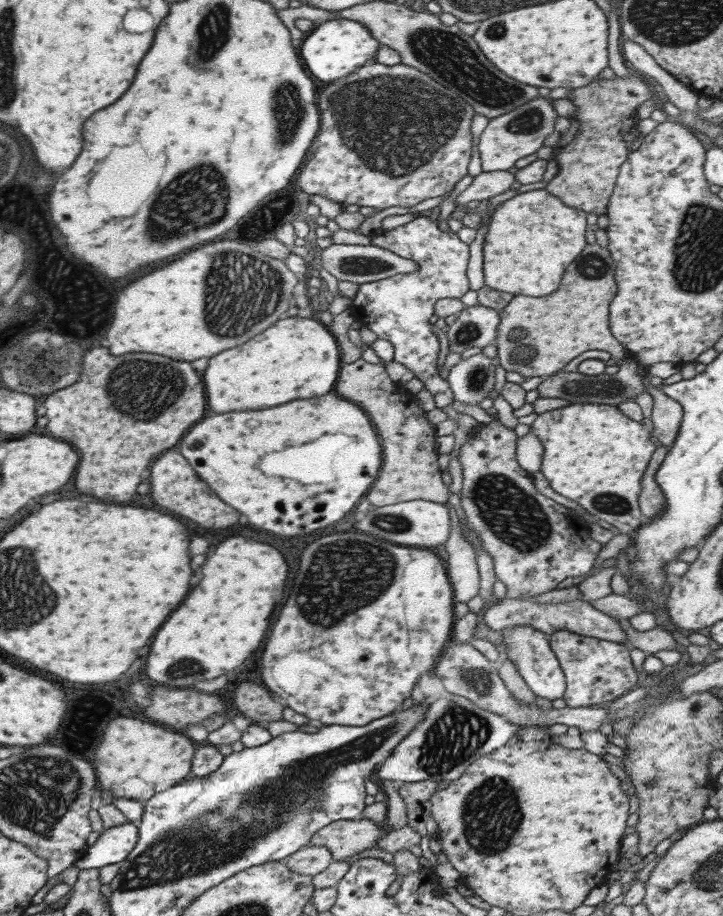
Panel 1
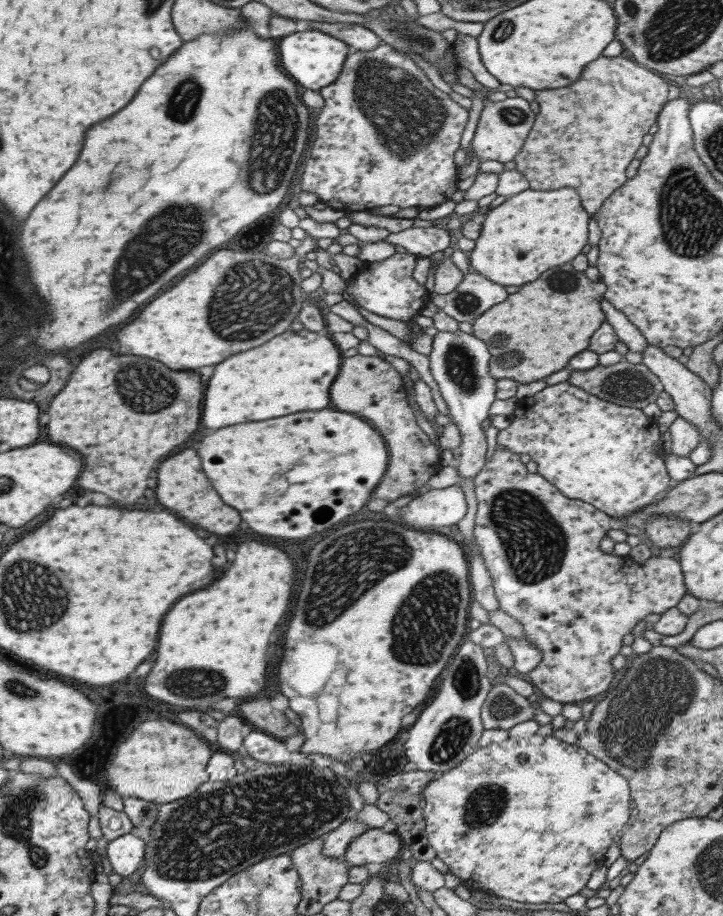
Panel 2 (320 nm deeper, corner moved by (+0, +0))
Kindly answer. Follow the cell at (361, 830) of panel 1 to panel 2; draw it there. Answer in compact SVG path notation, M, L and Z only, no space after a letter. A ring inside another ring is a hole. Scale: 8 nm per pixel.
M368 828L353 839L345 849L345 862L351 866L381 864L391 859L397 860L404 845L396 832L382 832L381 829Z

